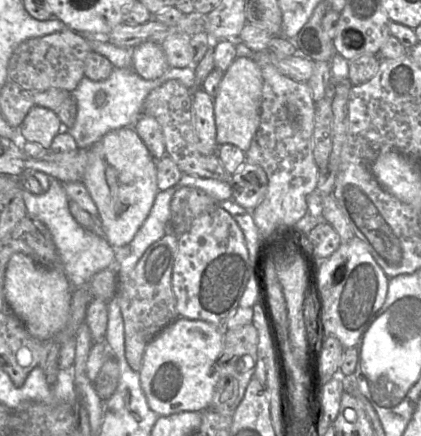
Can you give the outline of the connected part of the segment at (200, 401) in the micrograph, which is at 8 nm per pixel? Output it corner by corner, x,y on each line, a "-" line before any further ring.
177,317
148,343
139,372
140,384
155,413
169,416
210,407
219,379
224,333
208,322

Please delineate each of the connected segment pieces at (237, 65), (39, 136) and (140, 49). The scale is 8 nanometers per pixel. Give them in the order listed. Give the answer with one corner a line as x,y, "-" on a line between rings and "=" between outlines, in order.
236,57
224,72
214,103
216,142
233,144
246,152
260,124
263,79
259,66
247,57
=
33,106
20,126
20,133
26,141
36,142
49,150
60,129
61,120
53,110
=
145,41
132,49
132,68
145,80
153,80
170,68
160,45

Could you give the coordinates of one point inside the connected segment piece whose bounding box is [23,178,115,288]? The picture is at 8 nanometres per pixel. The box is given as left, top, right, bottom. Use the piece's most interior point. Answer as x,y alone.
82,253

